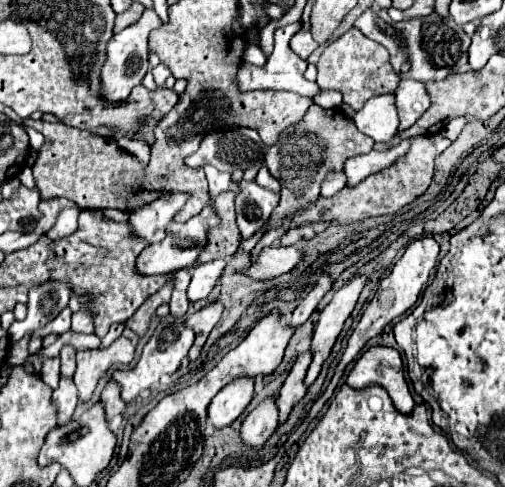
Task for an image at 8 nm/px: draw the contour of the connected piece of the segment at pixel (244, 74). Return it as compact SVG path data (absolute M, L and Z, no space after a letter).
M293 23L293 25L287 25L275 31L275 51L269 55L269 59L263 67L253 67L245 61L241 63L237 69L237 75L235 75L235 83L241 93L253 91L253 89L285 89L285 91L293 91L293 93L299 93L305 97L315 97L319 87L315 83L309 83L303 77L303 73L307 69L307 61L303 61L301 57L293 57L293 51L289 47L289 37L293 37L297 27L299 27L299 23Z

